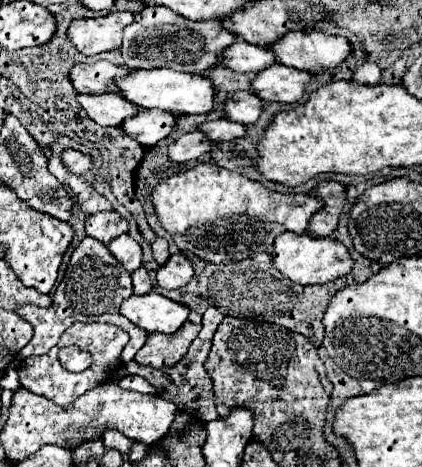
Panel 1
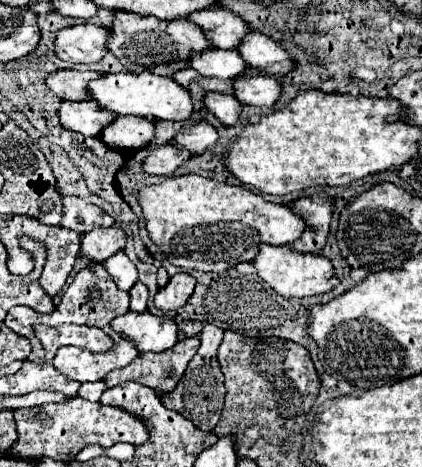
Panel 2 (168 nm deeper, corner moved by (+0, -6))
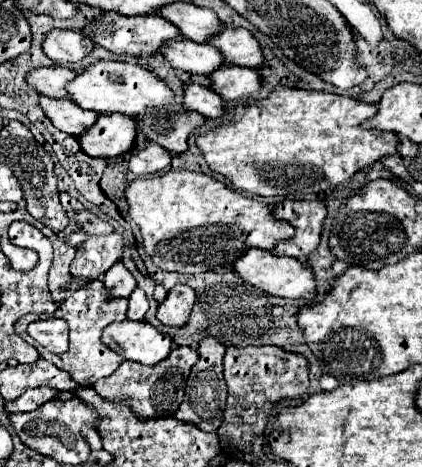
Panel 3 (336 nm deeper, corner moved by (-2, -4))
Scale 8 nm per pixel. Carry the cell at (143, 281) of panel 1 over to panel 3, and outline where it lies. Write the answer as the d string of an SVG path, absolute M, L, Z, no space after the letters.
M135 289L133 293L131 293L131 297L129 297L129 311L127 311L127 319L131 319L131 321L143 321L143 317L145 317L145 311L149 309L149 301L147 301L147 297L145 297L145 293L143 293L143 289Z

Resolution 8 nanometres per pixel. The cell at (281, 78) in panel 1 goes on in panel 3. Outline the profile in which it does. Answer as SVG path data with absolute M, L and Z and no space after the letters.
M221 65L209 75L209 79L211 79L211 89L227 101L255 97L261 87L259 73L249 67Z

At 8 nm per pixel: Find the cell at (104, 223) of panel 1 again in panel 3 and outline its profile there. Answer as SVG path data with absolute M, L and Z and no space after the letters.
M117 231L105 237L89 237L85 245L77 247L77 255L71 263L71 275L85 281L95 281L117 261L121 261L121 253L123 237Z

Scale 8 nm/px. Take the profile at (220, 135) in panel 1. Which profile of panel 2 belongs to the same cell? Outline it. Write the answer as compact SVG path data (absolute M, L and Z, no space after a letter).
M201 121L197 125L185 125L185 127L181 127L181 131L173 139L175 145L179 145L179 147L195 153L195 155L199 155L205 149L213 147L217 141L219 141L219 133L207 121Z

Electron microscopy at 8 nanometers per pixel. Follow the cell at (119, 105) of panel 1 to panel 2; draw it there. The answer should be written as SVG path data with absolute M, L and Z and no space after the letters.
M93 99L77 103L63 101L59 107L59 119L67 129L83 135L101 135L101 131L115 121L115 113L101 109L97 103L93 103Z

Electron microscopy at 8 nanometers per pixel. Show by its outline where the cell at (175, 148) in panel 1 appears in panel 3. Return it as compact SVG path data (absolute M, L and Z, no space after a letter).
M147 143L145 149L137 151L131 161L129 161L129 169L137 175L137 177L147 177L153 175L157 171L163 171L173 159L173 153L169 153L167 149L161 149L159 145Z

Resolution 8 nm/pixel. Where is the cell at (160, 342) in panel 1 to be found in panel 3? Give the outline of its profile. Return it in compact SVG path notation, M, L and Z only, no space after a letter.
M177 347L173 349L163 361L157 365L145 367L131 361L123 361L123 365L109 377L99 379L93 389L107 401L127 401L129 409L135 413L137 419L159 419L171 417L179 409L183 395L185 395L185 381L191 373L191 367L197 363L199 355L191 347Z

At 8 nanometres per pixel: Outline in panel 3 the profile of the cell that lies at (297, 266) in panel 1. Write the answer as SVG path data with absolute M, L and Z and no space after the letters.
M249 249L245 255L241 255L235 265L233 271L251 287L257 287L261 291L265 291L267 295L273 297L289 297L289 299L315 299L317 289L315 289L315 277L311 267L305 261L293 259L293 257L277 257L271 251L261 251L261 249Z

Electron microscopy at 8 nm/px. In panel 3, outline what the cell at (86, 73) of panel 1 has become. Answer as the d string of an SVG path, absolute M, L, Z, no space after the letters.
M41 67L41 69L29 71L25 75L25 81L31 89L35 89L41 95L63 99L67 97L65 81L71 81L75 75L77 75L75 71L65 67Z

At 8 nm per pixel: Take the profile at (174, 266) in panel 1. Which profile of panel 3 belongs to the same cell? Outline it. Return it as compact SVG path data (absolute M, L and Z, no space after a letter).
M175 285L157 309L157 319L169 327L183 327L195 303L195 291L187 285Z

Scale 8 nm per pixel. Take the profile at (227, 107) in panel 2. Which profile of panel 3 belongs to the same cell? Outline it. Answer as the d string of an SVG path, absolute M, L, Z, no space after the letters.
M187 83L183 93L185 93L185 97L183 97L185 109L193 109L207 119L223 117L223 113L225 113L223 99L217 93L213 93L209 87L203 87L197 83Z

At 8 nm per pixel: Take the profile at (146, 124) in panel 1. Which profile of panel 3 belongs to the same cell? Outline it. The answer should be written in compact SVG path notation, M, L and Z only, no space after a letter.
M121 113L99 115L77 141L81 151L89 157L119 157L133 147L135 121L131 117L121 117Z

